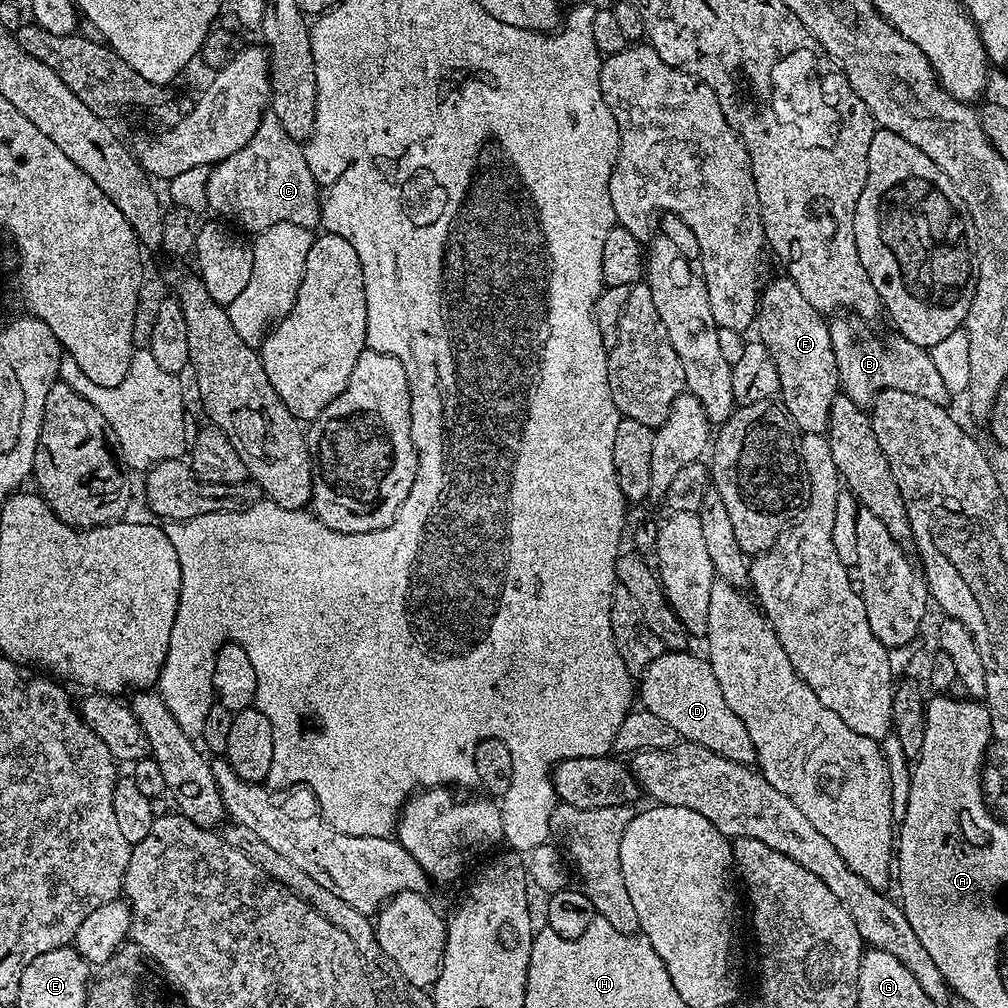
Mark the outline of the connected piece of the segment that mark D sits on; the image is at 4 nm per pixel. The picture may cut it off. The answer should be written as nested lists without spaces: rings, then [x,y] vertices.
[[[665,650],[639,677],[638,700],[644,703],[641,704],[643,711],[674,726],[677,737],[706,746],[706,750],[722,754],[722,758],[730,758],[730,762],[751,765],[755,761],[754,742],[750,742],[750,734],[746,726],[742,726],[742,718],[726,706],[722,686],[718,686],[718,678],[714,678],[714,670],[703,655],[695,656],[692,650]]]

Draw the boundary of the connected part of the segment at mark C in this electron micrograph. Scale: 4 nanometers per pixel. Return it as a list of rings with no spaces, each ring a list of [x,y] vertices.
[[[270,110],[264,113],[254,138],[238,154],[230,154],[221,164],[211,165],[206,198],[208,208],[216,211],[217,217],[248,234],[259,234],[279,224],[311,229],[320,224],[320,190],[314,174],[310,174],[304,149],[286,134],[282,122]]]

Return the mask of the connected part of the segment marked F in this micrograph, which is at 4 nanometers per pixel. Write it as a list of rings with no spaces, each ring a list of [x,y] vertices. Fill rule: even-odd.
[[[787,278],[763,285],[758,296],[758,340],[764,344],[777,367],[779,399],[801,433],[827,433],[830,406],[838,395],[840,375],[832,353],[829,321],[806,302],[802,290]]]

